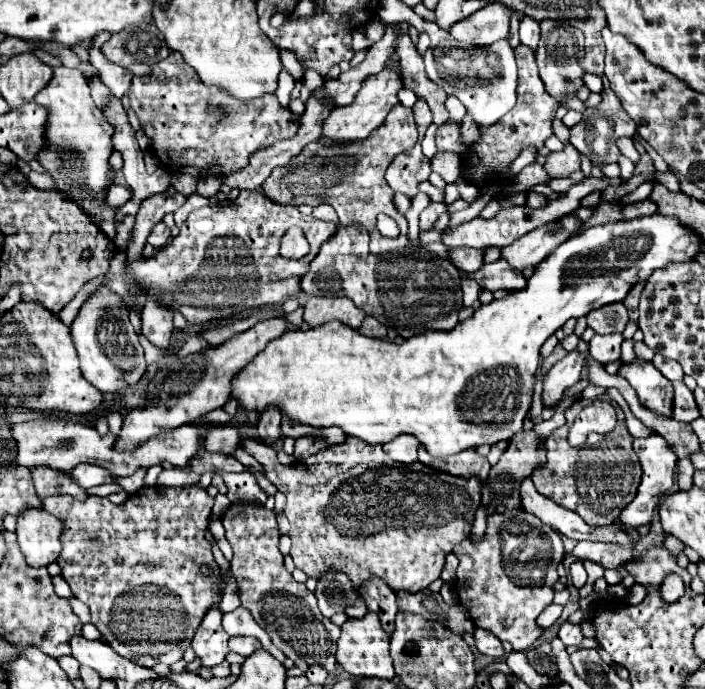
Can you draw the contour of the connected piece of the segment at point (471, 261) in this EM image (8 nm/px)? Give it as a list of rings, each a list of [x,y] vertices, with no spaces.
[[[450,249],[448,257],[464,273],[474,273],[484,263],[484,253],[472,249]]]

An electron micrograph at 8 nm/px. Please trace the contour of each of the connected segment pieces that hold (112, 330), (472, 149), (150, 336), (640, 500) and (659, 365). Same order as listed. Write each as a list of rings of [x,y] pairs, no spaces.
[[[106,287],[100,299],[90,299],[80,309],[72,323],[72,339],[80,357],[80,371],[84,379],[104,395],[114,395],[130,385],[136,385],[146,371],[144,349],[140,347],[138,335],[128,321],[128,311],[122,309],[120,297]]]
[[[518,45],[516,49],[516,63],[518,63],[518,101],[510,113],[506,113],[496,125],[488,125],[480,129],[480,139],[472,145],[466,145],[460,135],[460,123],[446,121],[436,131],[436,147],[438,151],[450,151],[460,155],[462,159],[462,179],[476,187],[486,187],[492,183],[506,183],[512,181],[516,175],[510,171],[512,161],[518,157],[518,153],[534,145],[538,149],[544,147],[544,141],[552,135],[552,119],[556,115],[556,109],[560,103],[550,97],[544,89],[544,83],[538,75],[534,51],[526,45]]]
[[[148,301],[140,317],[142,317],[142,335],[158,349],[168,349],[174,333],[172,311],[160,307],[156,301]]]
[[[650,435],[646,439],[634,439],[634,451],[636,451],[636,455],[640,459],[644,475],[642,475],[642,483],[638,487],[638,493],[636,493],[634,501],[620,513],[618,521],[624,527],[634,527],[636,529],[640,525],[650,525],[652,523],[654,511],[658,509],[662,495],[666,495],[668,489],[672,487],[672,483],[674,483],[674,469],[676,469],[676,455],[670,449],[670,445],[666,443],[666,439],[660,437],[660,435]]]
[[[656,353],[654,355],[654,367],[666,377],[666,379],[670,379],[670,381],[680,381],[682,377],[684,377],[684,371],[680,369],[680,365],[676,363],[676,361],[672,361],[672,359],[664,359],[664,357],[660,357],[660,353]]]

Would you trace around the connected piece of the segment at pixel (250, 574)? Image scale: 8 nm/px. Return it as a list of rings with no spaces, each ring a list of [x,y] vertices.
[[[232,503],[224,515],[222,525],[226,529],[226,539],[232,545],[234,557],[232,557],[232,575],[238,583],[238,593],[242,599],[242,605],[254,615],[256,623],[268,631],[272,643],[296,665],[306,669],[308,665],[322,665],[328,671],[336,669],[336,641],[340,637],[340,627],[336,627],[330,619],[326,619],[316,603],[316,595],[308,591],[304,585],[290,585],[288,579],[292,577],[284,567],[284,557],[278,549],[278,525],[274,511],[268,511],[264,505],[258,503]]]

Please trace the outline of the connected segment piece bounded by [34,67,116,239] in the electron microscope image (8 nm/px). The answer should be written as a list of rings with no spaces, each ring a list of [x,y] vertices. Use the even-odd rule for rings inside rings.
[[[56,67],[52,81],[36,95],[34,101],[48,109],[48,129],[44,133],[48,145],[40,149],[38,161],[54,179],[54,191],[70,193],[70,201],[76,201],[84,211],[88,211],[88,215],[94,215],[100,229],[110,239],[114,239],[116,209],[100,203],[106,199],[108,189],[114,185],[114,177],[110,175],[112,167],[108,163],[110,155],[114,153],[112,125],[104,121],[102,111],[94,105],[84,75],[78,69]]]

